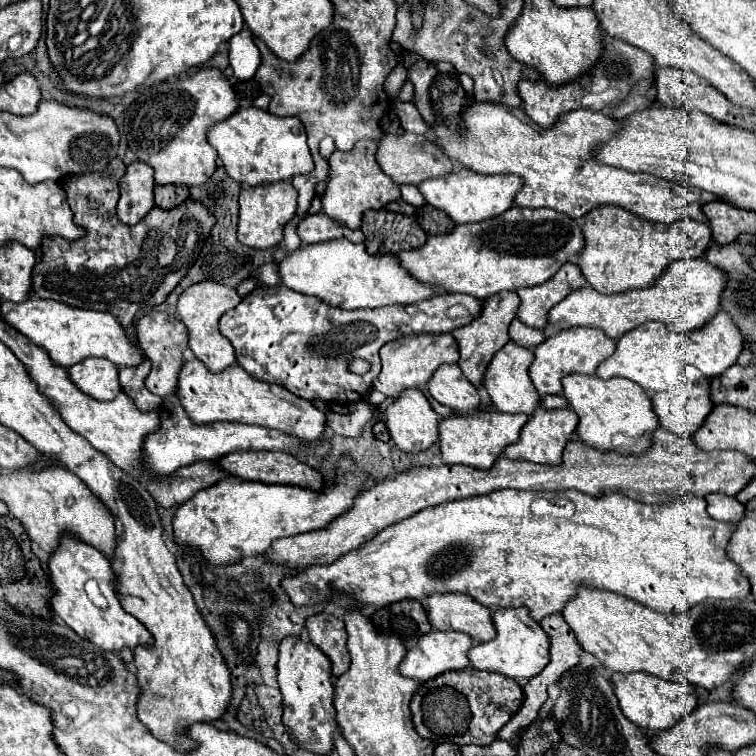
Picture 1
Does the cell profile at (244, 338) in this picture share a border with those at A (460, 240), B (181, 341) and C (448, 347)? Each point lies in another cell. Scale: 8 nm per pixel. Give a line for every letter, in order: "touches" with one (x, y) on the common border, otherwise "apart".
A: touches (464, 293)
B: apart
C: touches (401, 338)

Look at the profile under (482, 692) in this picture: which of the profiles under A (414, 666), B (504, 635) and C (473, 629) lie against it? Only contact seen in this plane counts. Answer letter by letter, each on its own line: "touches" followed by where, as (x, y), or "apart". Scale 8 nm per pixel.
A: touches (445, 672)
B: touches (496, 672)
C: apart

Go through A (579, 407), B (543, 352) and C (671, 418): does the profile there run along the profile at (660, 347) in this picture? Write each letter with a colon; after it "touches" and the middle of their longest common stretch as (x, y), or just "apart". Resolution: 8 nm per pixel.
A: touches (619, 377)
B: touches (606, 358)
C: touches (677, 384)

